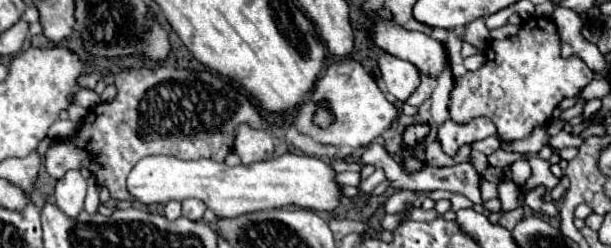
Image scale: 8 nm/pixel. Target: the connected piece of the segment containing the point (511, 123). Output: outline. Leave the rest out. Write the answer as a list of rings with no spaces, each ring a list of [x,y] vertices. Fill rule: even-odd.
[[[531,17],[529,23],[523,23],[519,33],[513,37],[507,37],[503,41],[491,41],[485,49],[487,63],[477,71],[467,71],[461,79],[455,81],[455,87],[451,91],[449,99],[449,113],[455,123],[467,123],[479,115],[485,115],[493,119],[499,131],[499,139],[525,139],[533,133],[537,127],[547,127],[551,121],[553,109],[565,99],[565,97],[577,97],[577,93],[593,79],[593,71],[577,57],[563,59],[559,55],[559,37],[557,27],[551,23],[553,19],[547,17]]]

